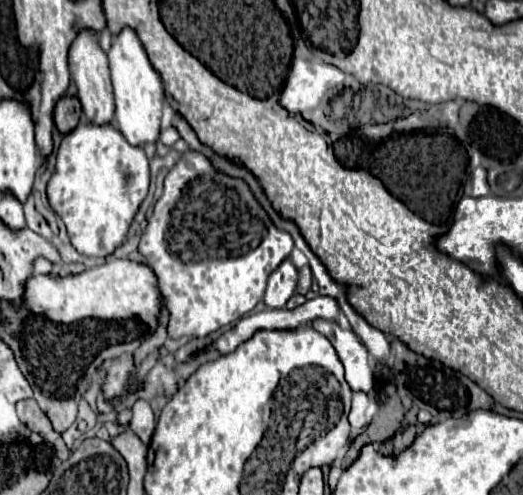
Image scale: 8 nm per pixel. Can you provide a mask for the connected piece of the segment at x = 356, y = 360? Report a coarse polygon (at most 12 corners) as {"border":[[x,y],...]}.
{"border":[[315,318],[345,366],[353,392],[373,394],[375,376],[367,348],[353,330]]}

